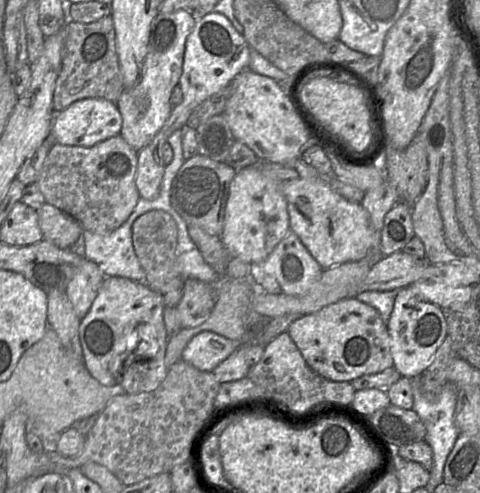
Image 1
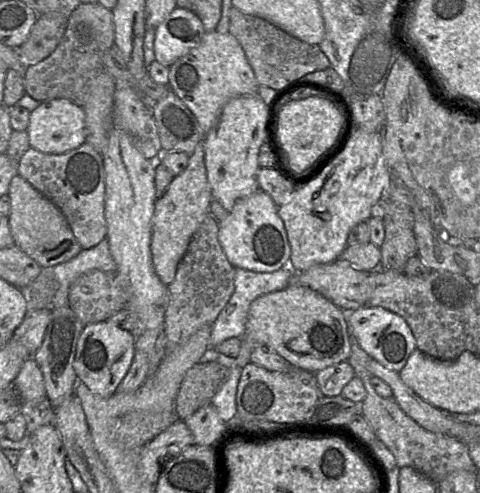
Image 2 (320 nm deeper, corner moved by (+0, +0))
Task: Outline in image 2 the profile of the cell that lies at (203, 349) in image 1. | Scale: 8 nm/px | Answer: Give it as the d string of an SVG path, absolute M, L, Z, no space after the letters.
M288 266L273 272L254 272L234 267L234 292L212 325L209 348L215 348L218 344L231 337L241 338L246 330L251 303L264 294L287 287L293 273L294 271Z

